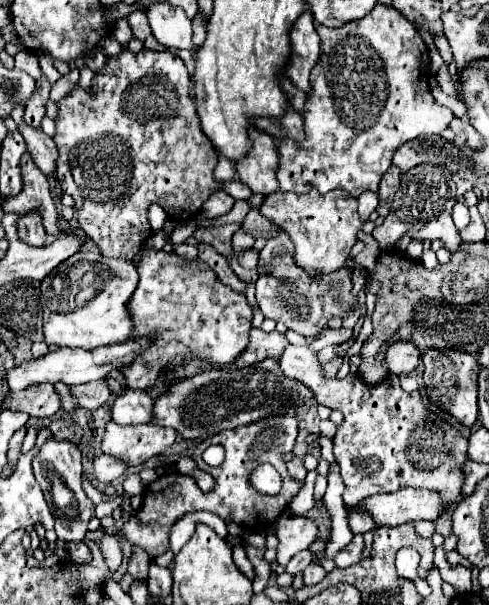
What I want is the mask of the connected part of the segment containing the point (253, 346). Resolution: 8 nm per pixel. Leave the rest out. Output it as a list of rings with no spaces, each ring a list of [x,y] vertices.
[[[251,328],[249,332],[249,346],[241,352],[241,358],[237,358],[237,362],[233,362],[233,366],[225,366],[227,370],[237,370],[237,368],[245,368],[251,364],[257,364],[269,356],[279,358],[285,350],[285,346],[289,346],[289,340],[285,334],[279,332],[263,332],[257,328]]]

